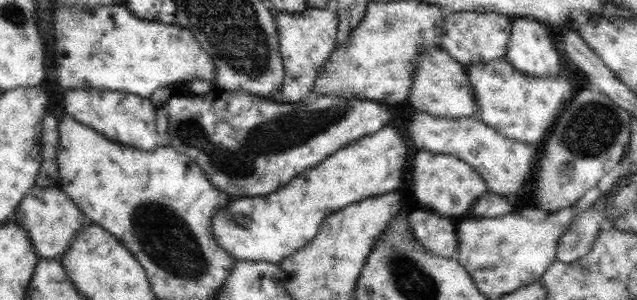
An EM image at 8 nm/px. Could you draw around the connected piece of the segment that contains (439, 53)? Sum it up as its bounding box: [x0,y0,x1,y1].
[408,47,476,118]

